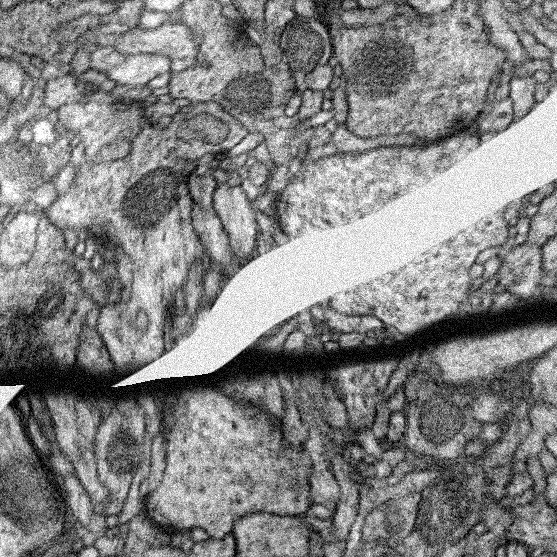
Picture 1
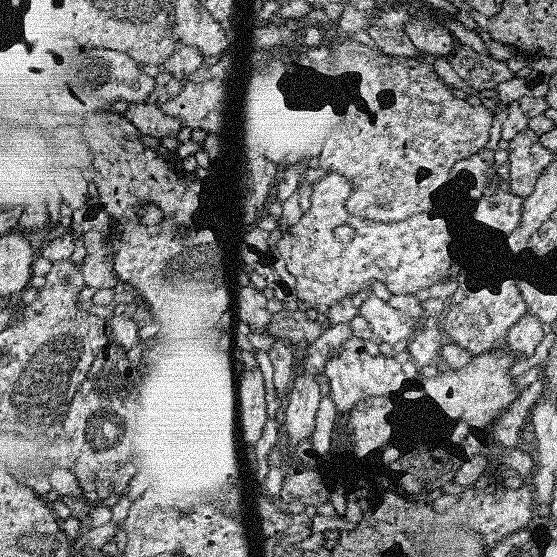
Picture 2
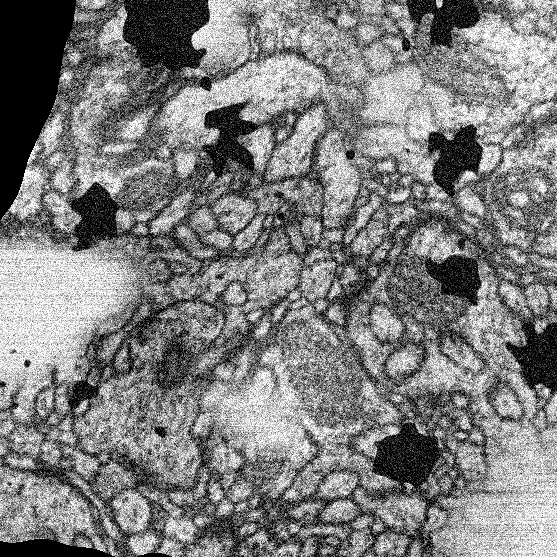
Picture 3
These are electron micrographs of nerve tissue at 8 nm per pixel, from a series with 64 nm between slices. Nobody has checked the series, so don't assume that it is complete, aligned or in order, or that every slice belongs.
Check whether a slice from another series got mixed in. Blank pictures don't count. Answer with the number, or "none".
none

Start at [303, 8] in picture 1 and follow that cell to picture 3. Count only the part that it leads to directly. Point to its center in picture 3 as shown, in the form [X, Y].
[343, 511]

